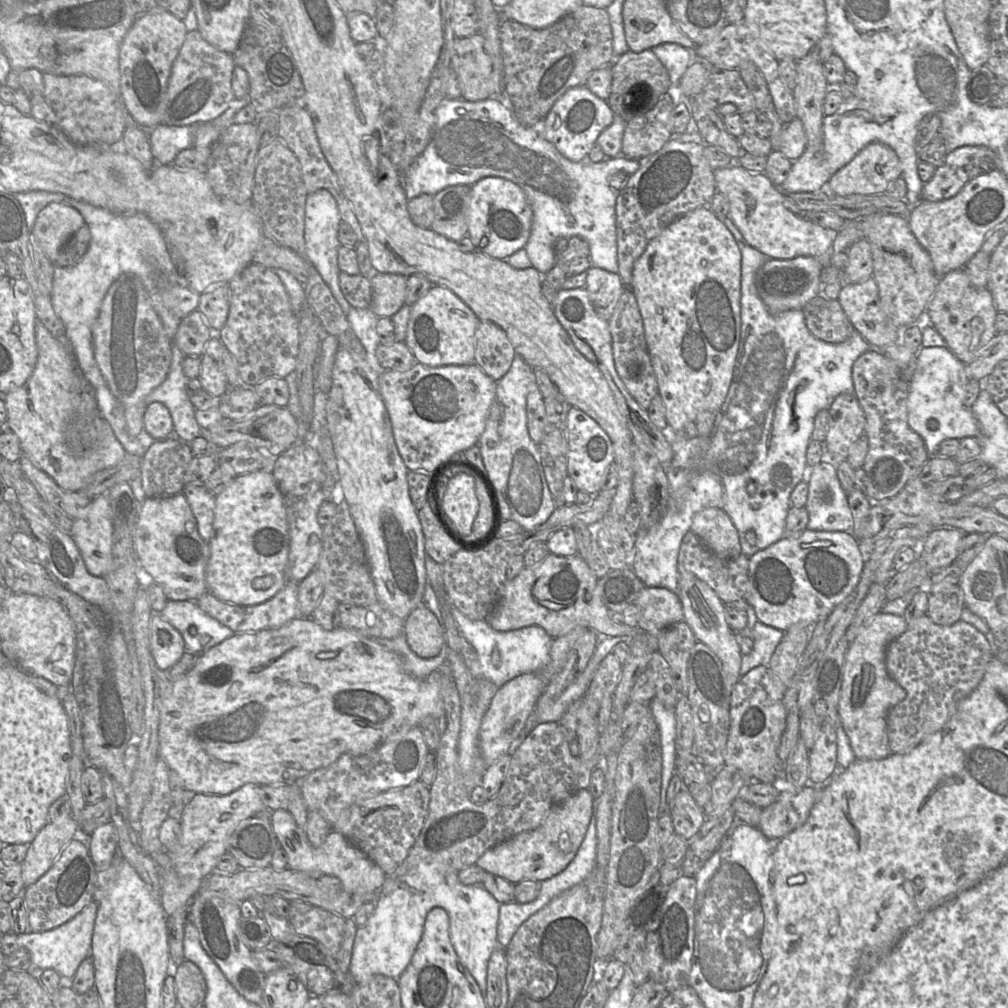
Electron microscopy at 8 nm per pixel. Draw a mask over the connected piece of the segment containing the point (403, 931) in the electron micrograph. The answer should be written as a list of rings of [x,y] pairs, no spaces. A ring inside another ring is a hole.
[[[421,863],[402,877],[386,877],[375,900],[375,911],[364,926],[357,929],[353,946],[350,975],[355,984],[367,983],[375,975],[399,979],[405,971],[422,938],[428,913],[435,907],[444,908],[450,918],[450,939],[463,966],[476,980],[486,1001],[487,965],[492,952],[499,946],[497,927],[500,903],[482,885],[464,885],[456,869],[446,863]]]

